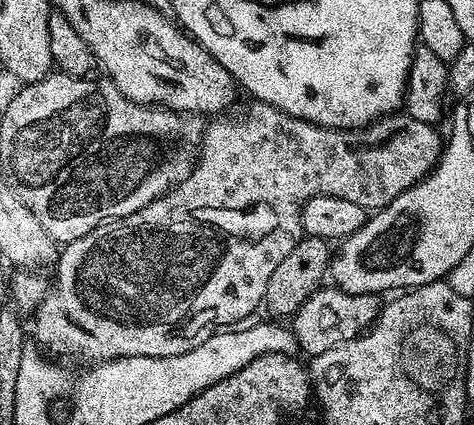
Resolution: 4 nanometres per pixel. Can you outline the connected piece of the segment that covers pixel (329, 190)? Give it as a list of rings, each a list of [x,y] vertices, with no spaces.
[[[250,101],[250,104],[235,119],[226,118],[219,118],[209,124],[202,137],[200,158],[194,165],[193,173],[184,181],[171,187],[156,201],[144,205],[144,209],[123,219],[111,219],[109,223],[101,223],[96,229],[92,229],[92,233],[67,243],[61,248],[56,260],[58,280],[56,278],[53,280],[52,293],[46,296],[46,300],[38,306],[33,316],[33,319],[35,318],[34,335],[38,338],[37,346],[42,348],[47,356],[63,355],[66,359],[83,359],[86,365],[93,365],[107,363],[110,359],[120,357],[176,357],[180,353],[188,353],[197,343],[203,343],[211,333],[219,329],[233,328],[249,320],[251,318],[249,315],[257,307],[263,306],[268,289],[268,277],[272,277],[276,265],[280,265],[280,261],[284,261],[284,257],[288,257],[288,253],[292,253],[299,239],[303,238],[302,207],[308,200],[312,197],[327,195],[328,197],[344,197],[344,201],[352,201],[355,205],[367,209],[387,207],[392,200],[400,197],[400,193],[412,189],[412,185],[416,185],[430,174],[433,167],[438,164],[438,160],[442,158],[444,146],[443,136],[438,136],[437,126],[424,121],[416,121],[416,117],[405,113],[386,115],[367,127],[357,127],[354,131],[321,127],[292,117],[272,105],[257,101]]]

